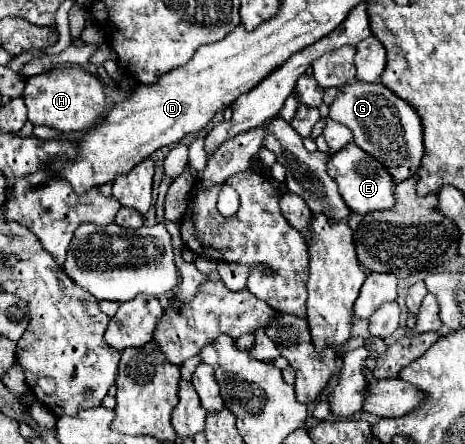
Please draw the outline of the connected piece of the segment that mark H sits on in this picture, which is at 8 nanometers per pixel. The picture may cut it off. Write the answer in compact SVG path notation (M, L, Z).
M55 67L43 75L29 77L25 81L23 101L27 105L27 119L33 125L45 125L61 133L85 133L107 113L107 99L99 77L81 67Z

